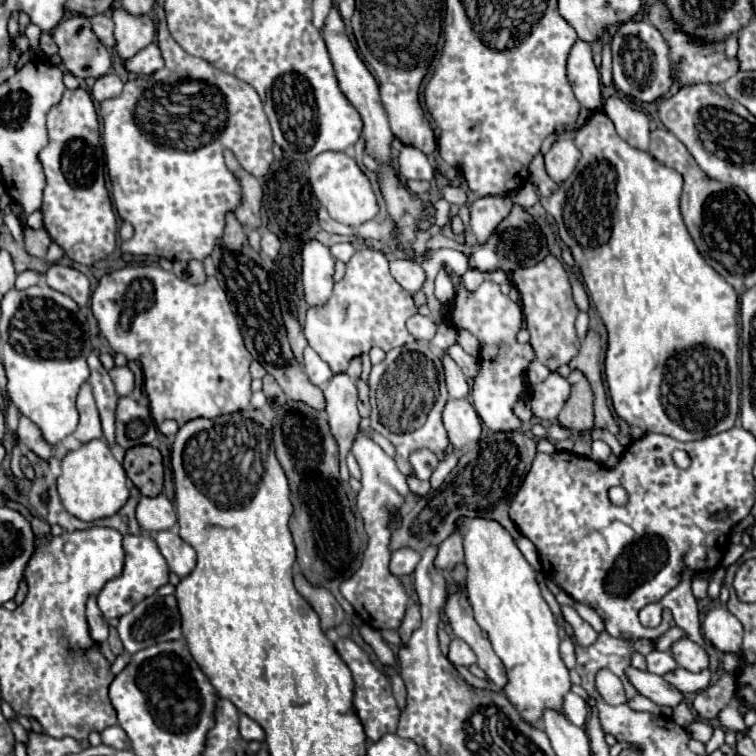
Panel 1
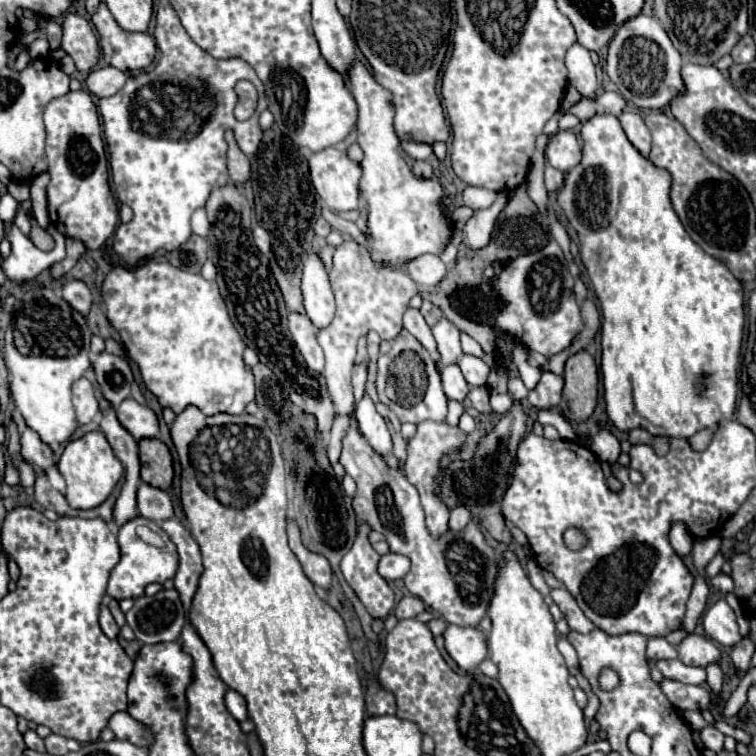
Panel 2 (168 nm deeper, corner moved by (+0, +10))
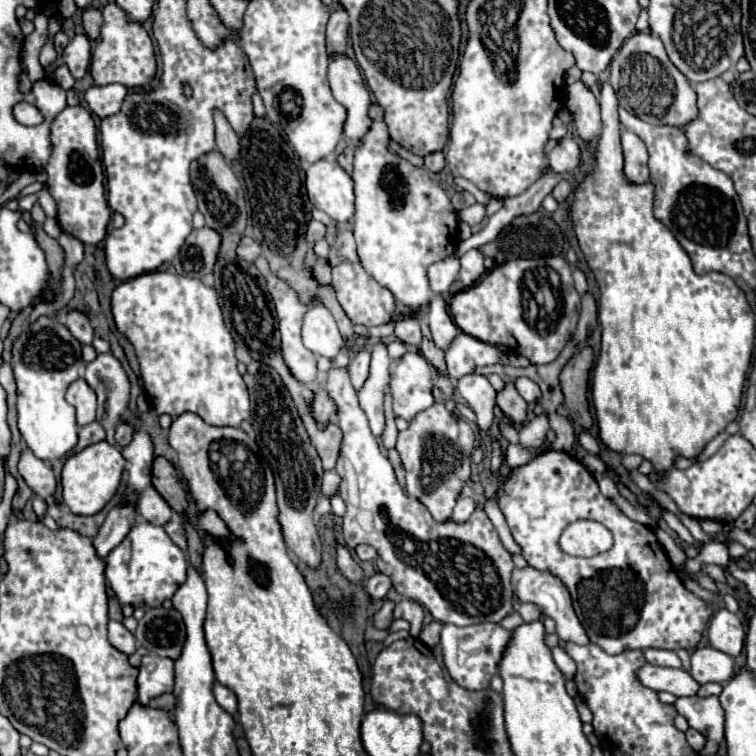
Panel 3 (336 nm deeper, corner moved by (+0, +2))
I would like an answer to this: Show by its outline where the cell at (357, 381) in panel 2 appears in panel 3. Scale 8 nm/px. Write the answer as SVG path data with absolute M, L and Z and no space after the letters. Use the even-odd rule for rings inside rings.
M360 350L348 364L348 372L352 378L352 386L354 390L360 390L366 382L366 378L370 376L370 352L368 350Z

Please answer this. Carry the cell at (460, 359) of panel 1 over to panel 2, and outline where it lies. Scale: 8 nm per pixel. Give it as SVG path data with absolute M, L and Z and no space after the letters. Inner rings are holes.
M462 356L458 366L460 366L460 370L462 370L462 374L464 374L468 384L472 384L472 386L486 386L490 368L480 358L476 358L476 356Z

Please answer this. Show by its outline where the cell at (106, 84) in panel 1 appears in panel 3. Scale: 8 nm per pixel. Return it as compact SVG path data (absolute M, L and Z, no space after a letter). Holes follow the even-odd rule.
M106 84L106 86L90 86L84 94L90 110L104 118L108 114L116 114L116 110L120 110L122 100L126 96L126 88L122 84Z

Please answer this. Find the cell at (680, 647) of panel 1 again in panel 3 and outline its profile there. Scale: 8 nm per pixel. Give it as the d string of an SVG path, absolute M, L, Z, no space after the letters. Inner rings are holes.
M710 646L696 648L690 660L692 660L690 674L698 684L706 684L706 682L722 684L728 682L728 678L732 678L734 674L734 658Z

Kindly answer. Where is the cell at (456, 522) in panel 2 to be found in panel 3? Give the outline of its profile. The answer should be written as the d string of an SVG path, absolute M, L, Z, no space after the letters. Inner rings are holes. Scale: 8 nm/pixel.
M460 498L458 504L456 504L456 508L454 508L452 522L456 522L456 524L464 524L464 522L470 518L470 514L474 512L474 508L476 508L476 504L474 504L470 498Z

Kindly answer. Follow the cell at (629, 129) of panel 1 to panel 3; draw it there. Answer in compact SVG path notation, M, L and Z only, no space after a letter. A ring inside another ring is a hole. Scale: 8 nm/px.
M622 130L624 174L630 182L648 182L648 150L644 142L630 130Z

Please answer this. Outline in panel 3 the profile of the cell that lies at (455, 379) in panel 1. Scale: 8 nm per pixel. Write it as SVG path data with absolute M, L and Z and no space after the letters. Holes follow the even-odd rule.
M434 296L434 300L430 302L428 322L430 322L434 344L438 348L446 350L454 342L454 338L458 334L458 326L452 322L452 318L448 314L448 306L442 296Z

